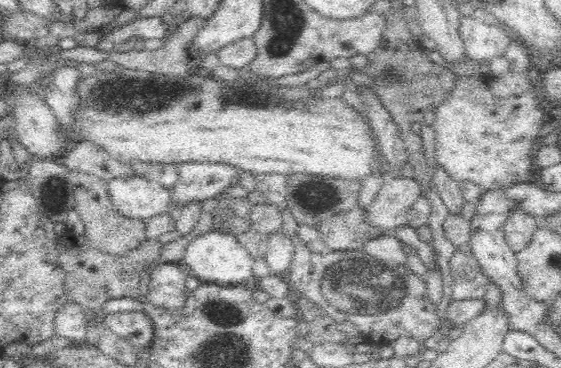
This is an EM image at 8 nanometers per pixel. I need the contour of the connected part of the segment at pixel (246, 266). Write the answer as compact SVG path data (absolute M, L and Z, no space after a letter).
M213 230L192 238L179 263L187 271L187 275L194 276L200 283L237 286L245 284L253 276L254 260L247 249L241 245L235 235L219 230Z

